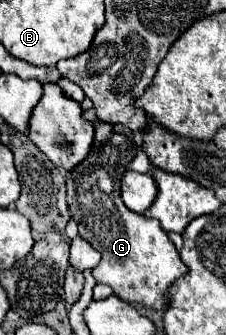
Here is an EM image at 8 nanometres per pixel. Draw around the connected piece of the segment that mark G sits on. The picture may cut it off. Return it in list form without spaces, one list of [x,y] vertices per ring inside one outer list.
[[[94,108],[83,111],[83,116],[93,121],[97,133],[95,137],[99,137],[101,145],[91,147],[79,169],[69,171],[67,205],[71,219],[79,227],[79,237],[101,253],[99,265],[93,267],[93,277],[99,283],[111,285],[113,293],[127,303],[141,303],[145,309],[165,311],[167,289],[175,279],[187,273],[187,267],[183,265],[173,241],[161,229],[159,221],[125,209],[121,199],[121,177],[139,151],[133,131],[123,125],[107,125],[99,121]]]

